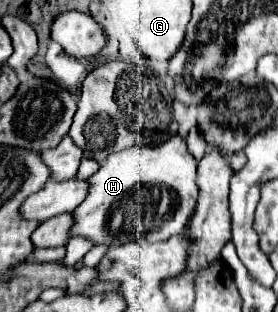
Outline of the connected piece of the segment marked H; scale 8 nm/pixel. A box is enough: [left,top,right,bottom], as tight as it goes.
[70,134,198,244]

